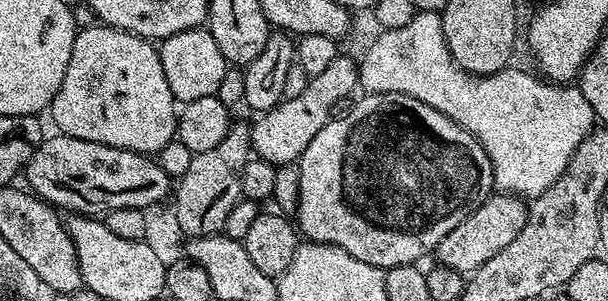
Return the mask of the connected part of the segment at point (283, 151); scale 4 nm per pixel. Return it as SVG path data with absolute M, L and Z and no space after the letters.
M339 55L336 59L332 59L332 64L326 70L320 71L320 75L307 80L300 95L287 97L267 113L261 114L257 118L258 122L253 122L250 131L253 152L270 161L275 167L297 162L308 147L308 143L316 139L316 131L323 129L334 117L337 101L350 97L353 89L359 88L358 66L359 62L353 56Z

